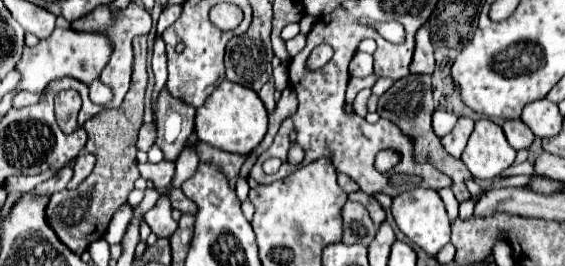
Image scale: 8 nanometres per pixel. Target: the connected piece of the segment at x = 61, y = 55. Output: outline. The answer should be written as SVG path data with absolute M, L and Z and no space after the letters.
M54 29L54 33L48 39L42 39L36 47L24 47L22 59L16 63L16 71L20 73L20 83L16 85L16 91L40 93L52 79L74 77L88 85L90 99L94 103L104 105L112 97L112 91L106 85L102 85L98 77L106 61L110 59L110 49L112 45L104 35L76 33L72 29Z

